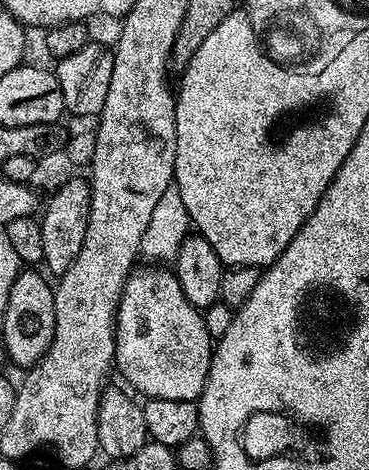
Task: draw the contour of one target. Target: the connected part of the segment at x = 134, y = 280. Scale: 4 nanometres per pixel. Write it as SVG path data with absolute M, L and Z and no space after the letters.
M160 264L142 266L124 281L124 295L116 309L115 369L145 399L196 402L206 388L214 339L206 332L203 313L182 296L175 273Z

